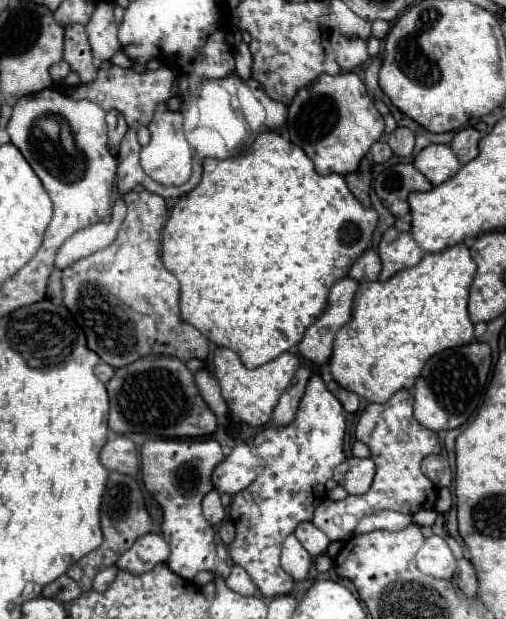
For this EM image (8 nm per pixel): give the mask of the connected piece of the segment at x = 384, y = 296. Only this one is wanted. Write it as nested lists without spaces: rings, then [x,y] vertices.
[[[465,243],[439,253],[427,253],[417,265],[395,273],[387,281],[359,285],[351,321],[337,331],[329,371],[335,381],[371,403],[385,403],[395,391],[411,389],[429,357],[473,339],[467,313],[475,261]]]

